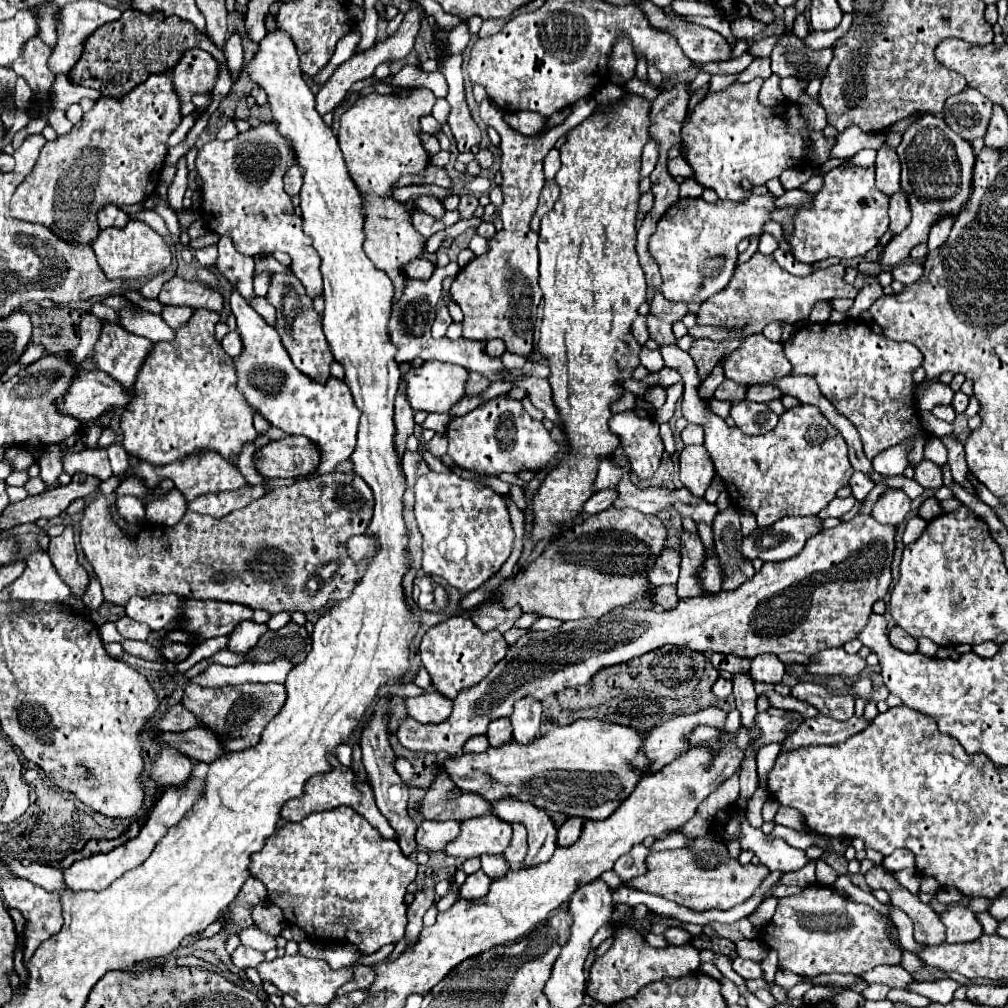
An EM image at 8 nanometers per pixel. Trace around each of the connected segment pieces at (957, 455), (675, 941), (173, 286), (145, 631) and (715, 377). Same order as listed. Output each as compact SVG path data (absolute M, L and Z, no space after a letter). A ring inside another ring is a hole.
M941 437L943 445L949 451L949 469L953 475L955 483L965 483L965 475L969 473L967 463L965 463L965 451L963 451L963 443L953 439L953 437Z
M667 929L663 933L663 937L665 937L665 941L669 945L683 945L683 943L691 941L691 935L687 931L683 931L683 929Z
M173 277L171 281L167 281L163 285L161 297L163 305L183 305L191 309L205 307L217 313L221 313L225 307L225 299L217 289L199 281L185 281L181 277Z
M123 617L119 619L117 623L117 631L125 637L125 639L135 639L135 641L147 641L149 637L149 627L145 627L143 623L137 623L137 621L131 621L129 617Z
M717 363L717 367L713 369L713 375L709 375L709 377L699 385L699 397L701 397L701 401L703 401L703 399L711 399L713 393L715 393L715 389L721 385L721 381L723 381L723 369L721 369L721 363Z

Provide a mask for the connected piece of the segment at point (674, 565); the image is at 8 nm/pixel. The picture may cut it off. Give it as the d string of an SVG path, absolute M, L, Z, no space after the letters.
M665 549L663 555L659 555L657 563L653 565L653 569L647 575L649 583L653 583L655 587L659 587L663 583L675 585L677 583L677 577L679 577L679 561L681 561L679 551Z

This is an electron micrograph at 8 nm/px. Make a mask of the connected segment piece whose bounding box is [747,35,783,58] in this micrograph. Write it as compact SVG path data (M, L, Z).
M775 35L759 41L753 41L748 52L754 57L769 57L773 47L783 38L783 35Z

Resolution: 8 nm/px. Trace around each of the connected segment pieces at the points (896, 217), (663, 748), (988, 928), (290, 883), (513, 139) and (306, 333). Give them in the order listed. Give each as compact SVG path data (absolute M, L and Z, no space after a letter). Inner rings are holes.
M897 191L889 197L889 219L891 219L891 225L889 229L899 235L907 225L909 225L909 219L911 219L911 209L909 209L909 203L907 203L907 195L905 191Z
M709 707L691 715L681 715L665 721L663 725L655 727L645 735L645 755L649 755L649 761L653 763L653 771L649 775L661 771L661 767L669 765L681 751L687 751L685 737L697 727L697 725L711 725L711 727L723 727L727 713L717 707Z
M989 911L975 913L975 917L977 917L977 921L981 923L981 927L985 929L985 933L995 933L995 929L997 929L997 919L993 919L993 917L989 915Z
M337 807L307 815L299 823L285 823L265 839L261 851L251 855L249 873L267 887L269 901L281 907L287 923L303 929L307 939L321 943L349 943L363 955L371 955L387 943L397 943L405 935L407 905L403 897L405 887L417 875L417 865L401 853L395 839L389 841L381 837L381 833L351 807ZM365 897L377 911L365 911Z
M593 97L589 99L581 99L571 107L571 115L557 125L555 129L549 129L545 135L535 135L535 137L525 137L517 131L513 131L505 121L503 121L503 113L489 101L483 99L479 109L481 109L481 119L485 121L485 125L491 125L497 129L497 133L501 135L501 173L503 173L503 183L501 183L501 191L503 191L503 207L501 207L501 219L503 219L503 231L497 231L491 239L489 239L489 249L487 253L471 259L453 279L451 283L451 297L453 301L461 307L465 319L463 319L463 337L471 339L471 341L489 341L489 339L501 339L505 343L505 351L509 353L517 353L521 357L529 357L533 353L533 325L537 321L537 305L541 301L541 289L537 283L539 277L539 255L537 255L537 241L539 235L533 233L529 229L529 221L537 209L537 199L539 193L543 189L545 183L545 175L543 175L543 157L553 149L555 141L563 135L567 135L573 127L577 127L583 119L587 119L593 111L595 111L597 103Z
M275 273L271 279L269 293L267 293L267 301L277 309L275 329L281 335L281 343L285 351L289 351L293 365L305 375L317 379L319 383L325 383L325 379L329 379L329 367L333 363L333 353L321 329L321 315L313 309L313 299L309 299L301 281L293 273Z

